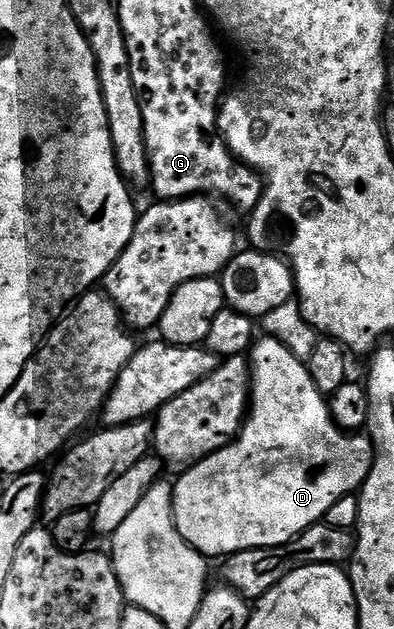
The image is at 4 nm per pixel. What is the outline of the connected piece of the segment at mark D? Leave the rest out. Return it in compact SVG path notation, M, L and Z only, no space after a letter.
M264 336L253 345L250 351L250 373L252 376L250 409L248 417L244 420L244 426L240 430L240 435L237 436L235 442L229 442L221 450L214 451L213 454L208 455L196 465L187 467L181 473L184 475L178 480L175 479L172 491L172 515L176 521L178 532L199 554L203 554L209 560L215 560L215 558L224 560L227 559L228 555L237 554L243 550L286 545L302 532L306 532L306 528L310 528L316 522L324 521L326 512L330 512L330 508L334 508L334 504L338 500L342 500L347 494L356 494L368 478L368 473L372 467L371 440L363 433L342 430L336 425L332 413L328 410L328 398L321 394L319 388L314 384L306 362L294 356L294 352L283 346L278 339Z

